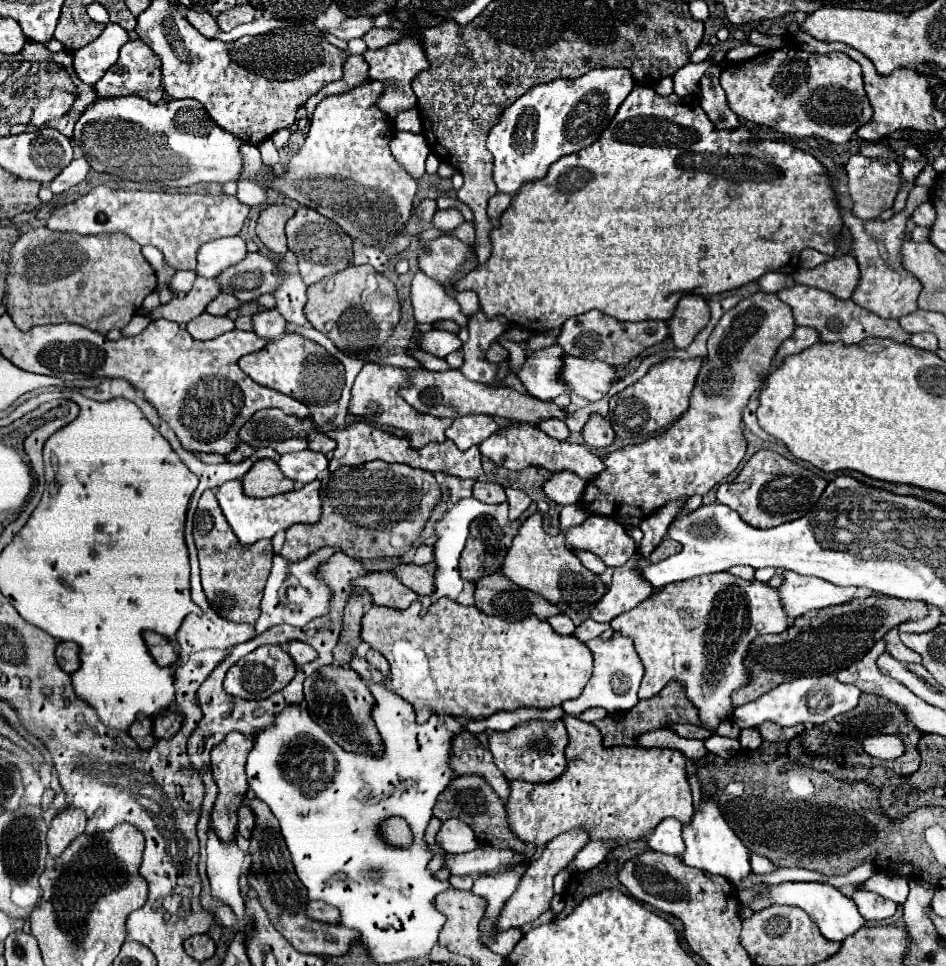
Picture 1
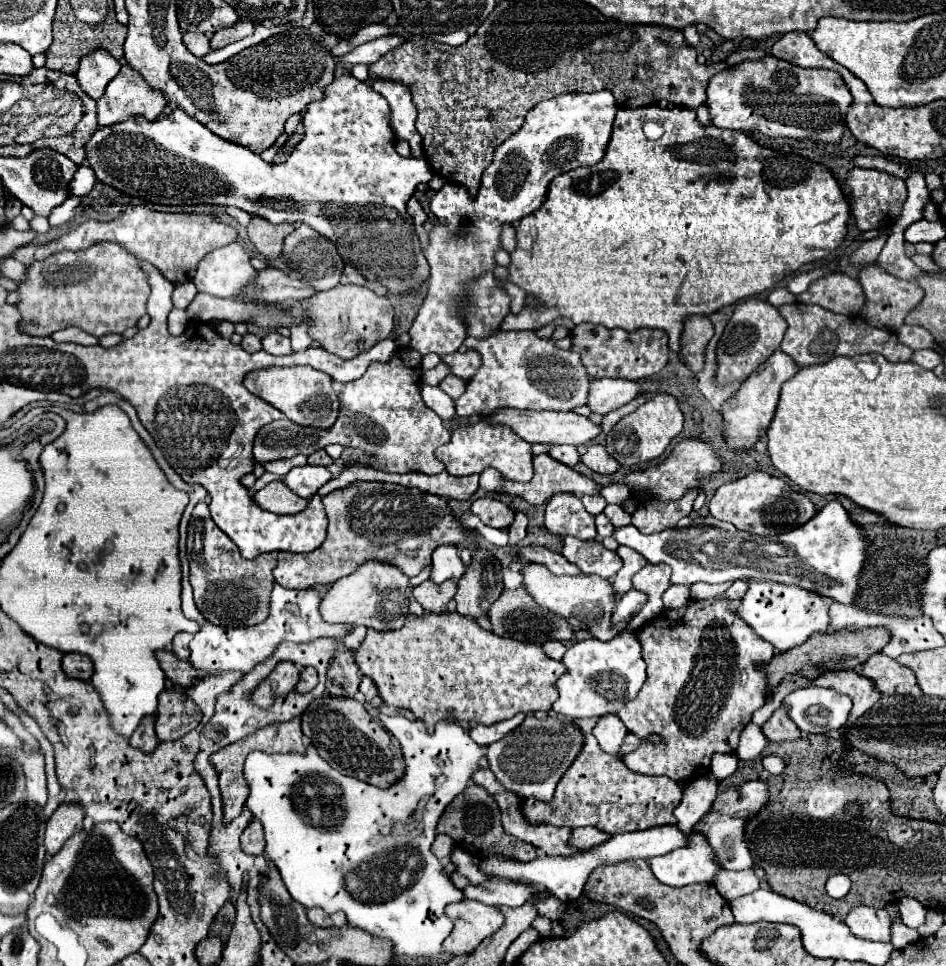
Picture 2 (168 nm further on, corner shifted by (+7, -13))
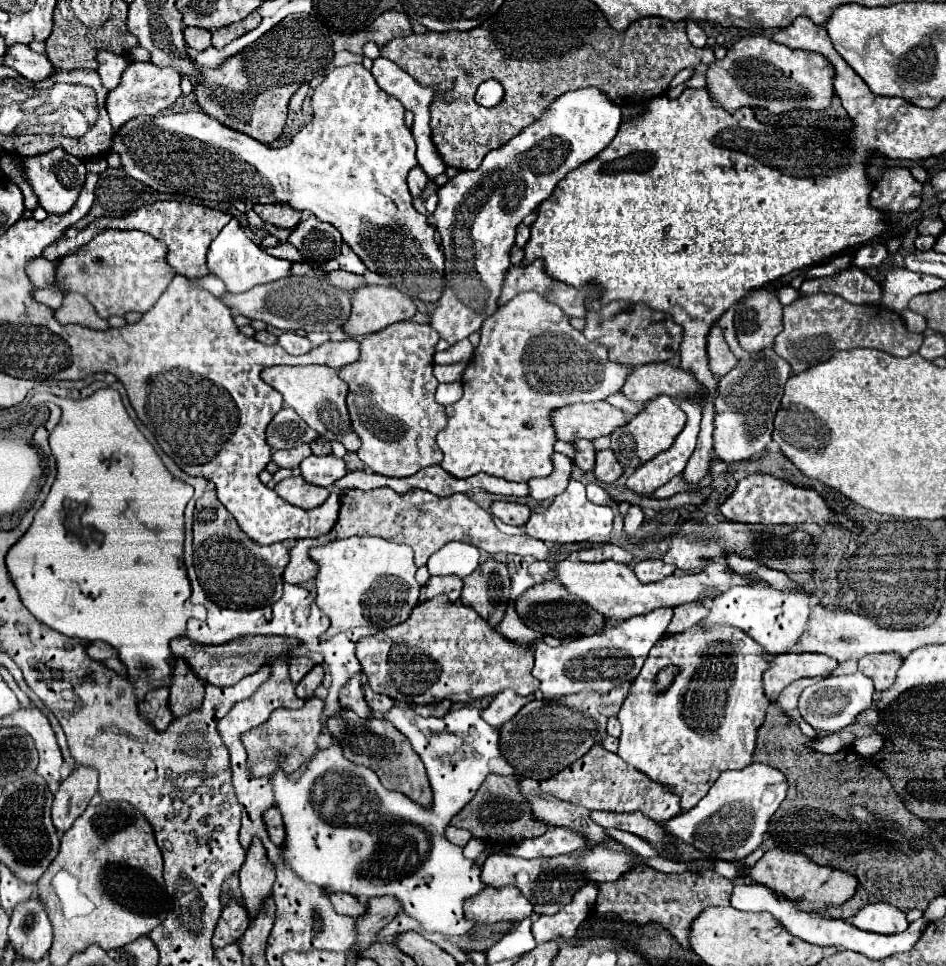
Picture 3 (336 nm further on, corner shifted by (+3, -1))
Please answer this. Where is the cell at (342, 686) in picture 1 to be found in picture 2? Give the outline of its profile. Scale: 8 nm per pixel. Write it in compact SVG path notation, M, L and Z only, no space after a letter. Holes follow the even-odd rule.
M329 694L315 698L301 714L301 730L317 752L345 776L355 776L373 786L387 788L387 784L393 784L403 772L403 758L397 740L385 730L381 720L373 720L365 706L355 698Z

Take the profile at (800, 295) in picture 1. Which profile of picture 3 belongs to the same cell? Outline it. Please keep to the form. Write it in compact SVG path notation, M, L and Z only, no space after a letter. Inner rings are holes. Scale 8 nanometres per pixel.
M835 294L799 296L783 308L783 332L775 338L773 350L789 362L791 374L805 372L833 356L839 350L875 348L891 356L909 356L921 348L923 334L913 334L905 328L901 316L881 304L851 304Z

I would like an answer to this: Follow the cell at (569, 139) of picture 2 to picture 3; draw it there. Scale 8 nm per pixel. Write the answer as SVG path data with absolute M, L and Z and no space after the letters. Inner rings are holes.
M597 88L573 90L557 98L539 120L511 138L497 150L491 150L481 166L473 172L459 172L451 178L443 188L439 188L439 204L433 212L435 230L441 236L441 248L445 254L445 292L431 316L431 326L441 334L449 344L457 344L459 340L469 338L473 332L481 330L481 324L495 314L499 308L501 284L505 274L511 268L509 252L515 244L515 230L531 214L543 200L547 200L557 182L563 180L571 170L589 162L597 156L617 134L621 124L621 108L611 104L611 100L599 92Z

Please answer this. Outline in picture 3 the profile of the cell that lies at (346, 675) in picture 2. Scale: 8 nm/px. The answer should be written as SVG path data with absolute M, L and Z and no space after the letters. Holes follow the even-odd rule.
M361 674L353 676L353 680L349 680L349 684L341 690L341 706L347 710L353 710L359 718L367 720L371 716L371 710L367 706L367 702L363 700L363 690L361 690Z

